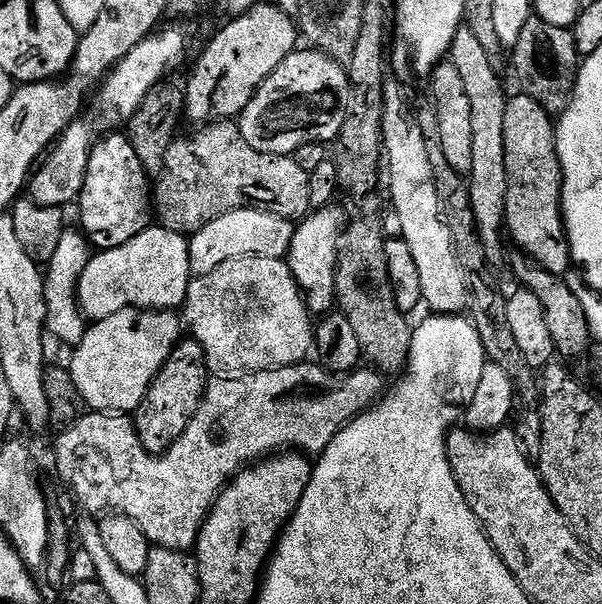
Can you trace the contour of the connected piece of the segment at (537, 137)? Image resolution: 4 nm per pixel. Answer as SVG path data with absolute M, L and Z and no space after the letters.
M526 94L512 95L505 110L505 232L516 244L522 255L531 257L539 267L549 274L563 278L572 271L571 247L567 241L567 229L563 227L563 171L555 145L555 124L552 113L546 112L535 99Z

